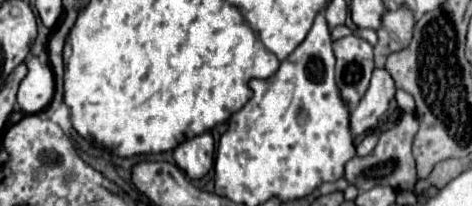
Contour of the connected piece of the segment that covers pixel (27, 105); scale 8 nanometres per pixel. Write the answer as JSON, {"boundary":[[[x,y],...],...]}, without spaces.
{"boundary":[[[29,55],[25,59],[27,75],[23,77],[19,91],[17,91],[17,105],[23,113],[39,113],[49,105],[55,91],[53,71],[49,65],[41,63],[39,57]]]}

